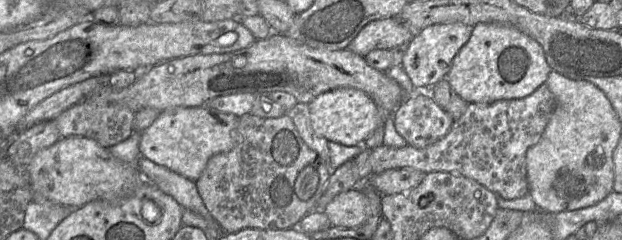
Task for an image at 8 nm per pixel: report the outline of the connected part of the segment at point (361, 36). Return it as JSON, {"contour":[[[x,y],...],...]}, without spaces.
{"contour":[[[399,18],[379,19],[365,25],[347,49],[364,58],[372,50],[392,50],[409,43],[415,33]]]}

